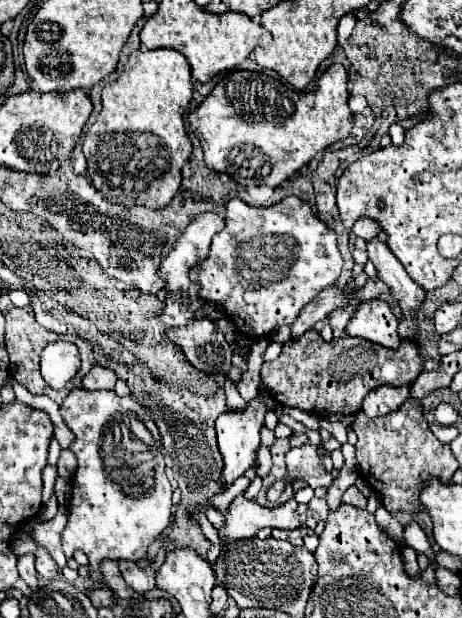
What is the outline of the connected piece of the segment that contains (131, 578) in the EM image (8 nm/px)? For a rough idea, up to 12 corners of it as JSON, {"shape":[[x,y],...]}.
{"shape":[[165,553],[146,568],[120,560],[122,578],[134,592],[144,594],[156,587],[155,572]]}

